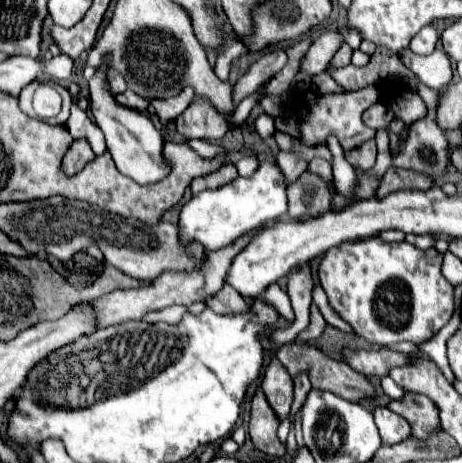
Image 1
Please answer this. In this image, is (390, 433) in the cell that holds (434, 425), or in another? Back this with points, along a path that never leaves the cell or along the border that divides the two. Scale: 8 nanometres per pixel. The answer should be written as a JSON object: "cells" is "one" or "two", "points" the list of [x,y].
{"cells":"two","points":[[388,407],[391,411],[397,412],[399,415],[401,415],[402,418],[405,418],[410,423],[410,426],[412,427],[412,438]]}

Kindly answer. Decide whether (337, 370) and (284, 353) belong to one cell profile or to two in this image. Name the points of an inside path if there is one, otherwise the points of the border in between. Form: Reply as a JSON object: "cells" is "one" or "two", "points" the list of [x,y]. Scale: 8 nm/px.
{"cells":"one","points":[[334,367]]}

